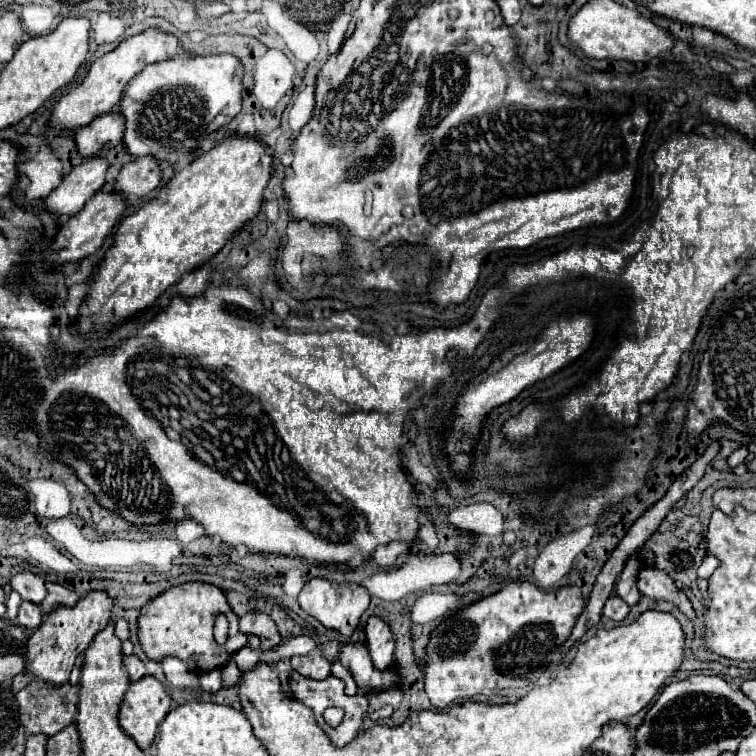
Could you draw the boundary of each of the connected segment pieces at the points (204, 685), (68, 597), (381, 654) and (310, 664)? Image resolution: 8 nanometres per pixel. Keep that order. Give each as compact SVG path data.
M226 665L214 669L214 671L204 671L198 675L198 683L200 683L200 689L202 691L208 691L208 693L216 693L220 689L224 689L224 679L222 679L222 669Z
M46 583L46 589L48 593L42 601L44 615L50 615L56 607L74 607L78 603L78 595L60 583Z
M370 617L366 625L366 641L368 641L366 645L368 645L374 667L380 671L390 669L396 659L396 643L390 627L382 619Z
M314 649L306 655L296 655L292 657L292 667L294 671L298 671L300 675L304 677L310 677L310 679L324 679L330 675L330 667L332 663L322 655L322 651Z

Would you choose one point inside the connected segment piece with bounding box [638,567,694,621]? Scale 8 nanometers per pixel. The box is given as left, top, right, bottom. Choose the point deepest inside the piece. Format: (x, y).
(652, 582)

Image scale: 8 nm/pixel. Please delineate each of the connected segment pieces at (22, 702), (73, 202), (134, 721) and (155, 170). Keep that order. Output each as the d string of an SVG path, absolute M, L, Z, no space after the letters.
M34 679L16 693L16 703L18 703L20 721L28 733L44 733L52 737L64 727L68 727L70 723L74 723L74 715L78 711L76 709L78 707L78 685L64 683L62 687L56 687L50 681Z
M100 157L86 159L82 165L74 167L70 175L66 175L58 187L50 191L44 199L46 211L52 215L76 215L86 201L104 187L104 175L108 169L108 161Z
M142 677L130 683L124 693L118 723L134 743L148 751L156 739L156 729L164 715L170 711L170 697L164 685L154 677Z
M136 159L126 163L114 183L114 191L120 195L146 197L160 183L160 167L154 159Z

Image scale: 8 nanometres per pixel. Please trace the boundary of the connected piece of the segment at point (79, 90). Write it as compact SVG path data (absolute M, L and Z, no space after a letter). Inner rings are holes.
M146 29L140 35L124 39L114 51L96 59L94 65L90 67L88 75L84 77L84 81L56 103L56 107L48 119L48 127L60 129L60 131L64 131L64 129L72 131L72 129L86 127L96 117L110 113L118 105L118 99L122 97L126 83L130 83L130 79L134 79L146 65L154 63L156 59L170 59L178 53L180 53L178 39L174 35L162 33L158 29Z

